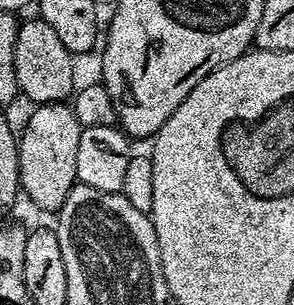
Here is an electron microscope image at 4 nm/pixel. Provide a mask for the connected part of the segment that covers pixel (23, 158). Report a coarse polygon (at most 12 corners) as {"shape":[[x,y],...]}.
{"shape":[[42,103],[18,135],[20,191],[59,212],[78,181],[82,130]]}

